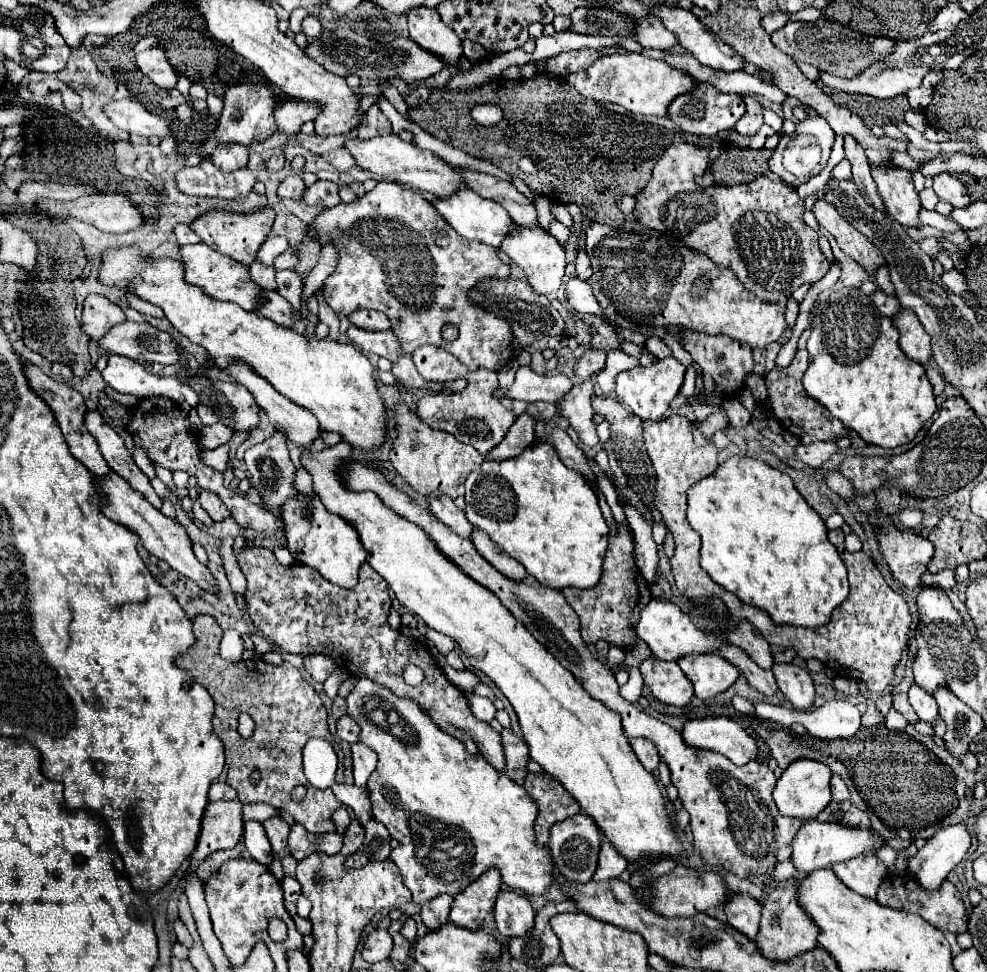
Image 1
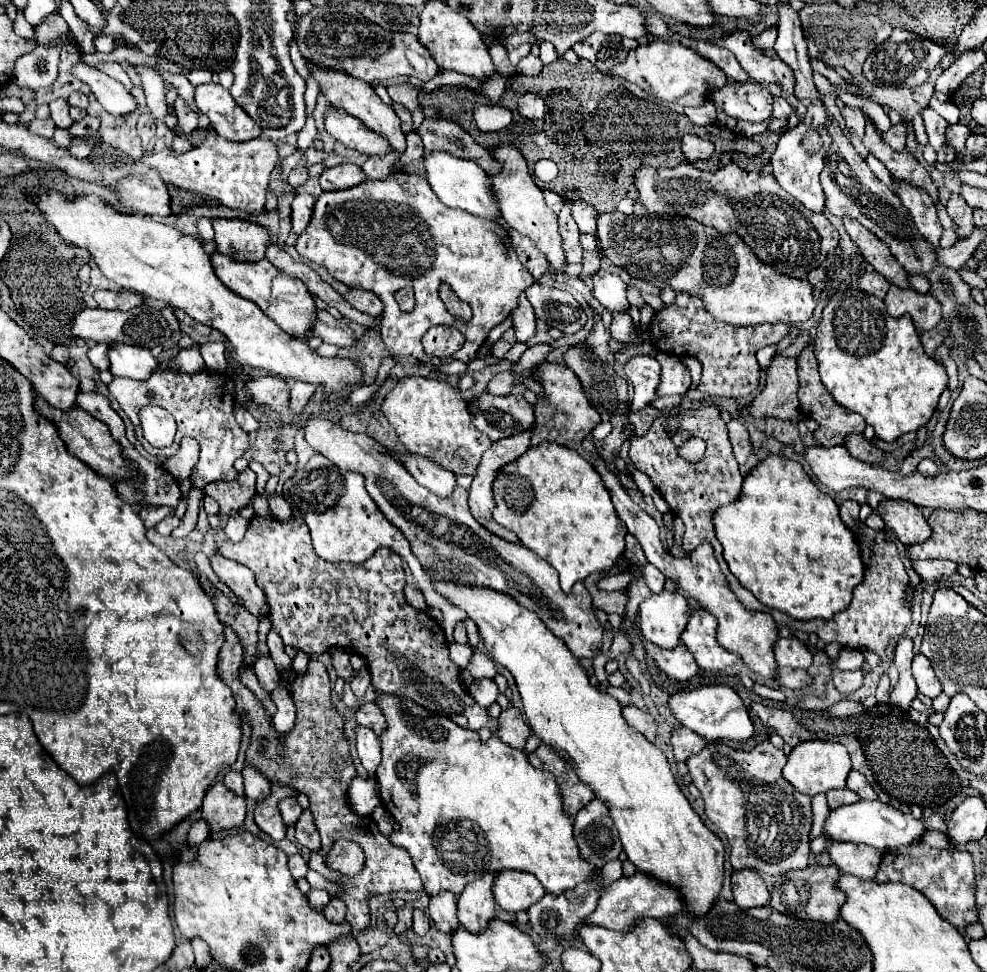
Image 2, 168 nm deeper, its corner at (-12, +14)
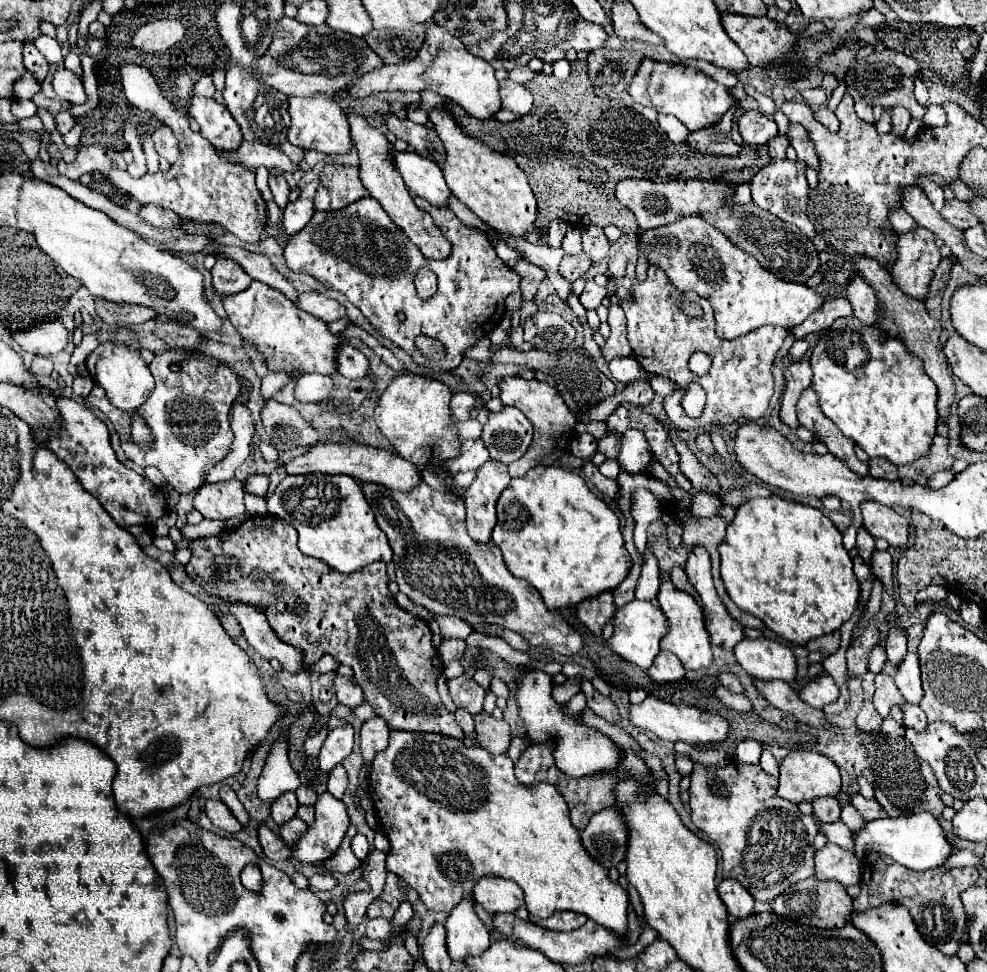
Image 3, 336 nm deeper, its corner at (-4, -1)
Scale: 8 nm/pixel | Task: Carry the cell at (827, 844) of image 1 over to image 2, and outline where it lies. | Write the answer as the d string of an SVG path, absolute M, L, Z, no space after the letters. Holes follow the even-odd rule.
M860 800L856 804L848 804L842 808L836 808L828 814L826 824L824 824L824 836L828 840L838 840L838 842L856 842L856 844L868 844L878 850L886 848L896 848L902 844L912 844L922 836L924 822L916 820L912 814L904 814L902 810L884 804L880 800Z

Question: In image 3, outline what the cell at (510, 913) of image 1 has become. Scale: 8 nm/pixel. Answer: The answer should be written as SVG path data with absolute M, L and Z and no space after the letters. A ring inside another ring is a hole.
M482 877L472 891L474 901L478 901L488 913L514 913L524 905L522 889L510 879Z

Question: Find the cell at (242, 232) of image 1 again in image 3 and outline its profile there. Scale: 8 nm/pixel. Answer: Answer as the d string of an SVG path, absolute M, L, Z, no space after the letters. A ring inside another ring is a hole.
M218 257L216 265L212 267L212 285L214 285L214 291L218 297L236 295L236 293L248 289L250 283L252 283L252 279L250 279L250 275L246 275L246 271L242 271L242 267L238 267L230 259Z

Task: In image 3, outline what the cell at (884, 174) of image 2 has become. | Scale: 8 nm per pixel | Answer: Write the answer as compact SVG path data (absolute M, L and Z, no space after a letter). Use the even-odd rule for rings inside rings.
M898 209L898 211L892 211L890 213L890 223L894 225L894 231L896 233L904 233L904 231L914 231L918 227L918 223L904 211L904 209Z

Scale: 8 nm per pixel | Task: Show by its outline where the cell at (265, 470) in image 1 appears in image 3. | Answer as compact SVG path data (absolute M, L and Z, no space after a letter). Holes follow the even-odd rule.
M308 373L308 375L300 375L296 381L296 399L298 401L322 401L328 397L328 393L332 391L332 379L326 375L318 375L318 373Z

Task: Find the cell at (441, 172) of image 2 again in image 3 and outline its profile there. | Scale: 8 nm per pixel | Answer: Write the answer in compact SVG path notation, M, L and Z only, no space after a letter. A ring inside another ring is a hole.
M392 149L390 153L392 153L392 163L394 163L396 171L402 175L406 187L414 195L428 199L436 207L448 205L450 189L444 181L442 169L434 161L422 157L414 151Z

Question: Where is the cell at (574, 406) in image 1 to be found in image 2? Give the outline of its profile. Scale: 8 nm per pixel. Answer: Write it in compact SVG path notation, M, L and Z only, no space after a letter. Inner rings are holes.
M542 362L536 366L534 376L544 386L546 396L538 398L538 404L534 406L536 424L534 424L534 434L532 434L532 446L540 444L544 440L558 442L558 444L566 444L568 440L582 440L600 422L600 414L586 398L578 376L570 368L566 368L562 364Z

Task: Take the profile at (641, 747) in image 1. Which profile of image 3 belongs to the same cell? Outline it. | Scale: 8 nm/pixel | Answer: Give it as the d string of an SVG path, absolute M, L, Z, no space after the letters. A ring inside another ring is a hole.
M582 679L582 683L580 683L580 691L586 695L586 703L588 703L588 707L590 707L596 715L604 717L604 719L610 721L610 723L618 723L620 717L618 717L618 709L616 709L616 705L612 703L612 699L600 695L600 693L594 689L592 681Z

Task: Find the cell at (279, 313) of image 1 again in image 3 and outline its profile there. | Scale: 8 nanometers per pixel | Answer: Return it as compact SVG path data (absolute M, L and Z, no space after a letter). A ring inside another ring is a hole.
M342 345L338 349L338 373L348 379L362 379L370 373L370 361L362 351Z

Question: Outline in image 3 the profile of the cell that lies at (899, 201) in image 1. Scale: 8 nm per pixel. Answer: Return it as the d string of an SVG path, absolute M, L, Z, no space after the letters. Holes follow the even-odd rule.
M916 229L898 237L898 261L890 267L894 283L918 301L928 295L930 281L938 263L942 261L940 249L934 243L934 235L926 229Z

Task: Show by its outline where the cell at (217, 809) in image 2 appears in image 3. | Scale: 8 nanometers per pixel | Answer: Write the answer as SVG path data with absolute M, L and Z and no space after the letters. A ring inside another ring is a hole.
M208 799L206 801L206 815L210 817L212 825L226 831L226 833L238 833L242 829L242 825L238 823L238 819L232 815L232 811L222 803L222 801L214 801Z

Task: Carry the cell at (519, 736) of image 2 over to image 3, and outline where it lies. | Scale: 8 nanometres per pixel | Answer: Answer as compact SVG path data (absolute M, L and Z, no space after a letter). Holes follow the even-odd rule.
M480 711L472 719L474 719L474 731L476 731L478 745L482 745L492 755L502 755L508 751L512 735L510 735L510 727L506 721L494 719L486 711Z

